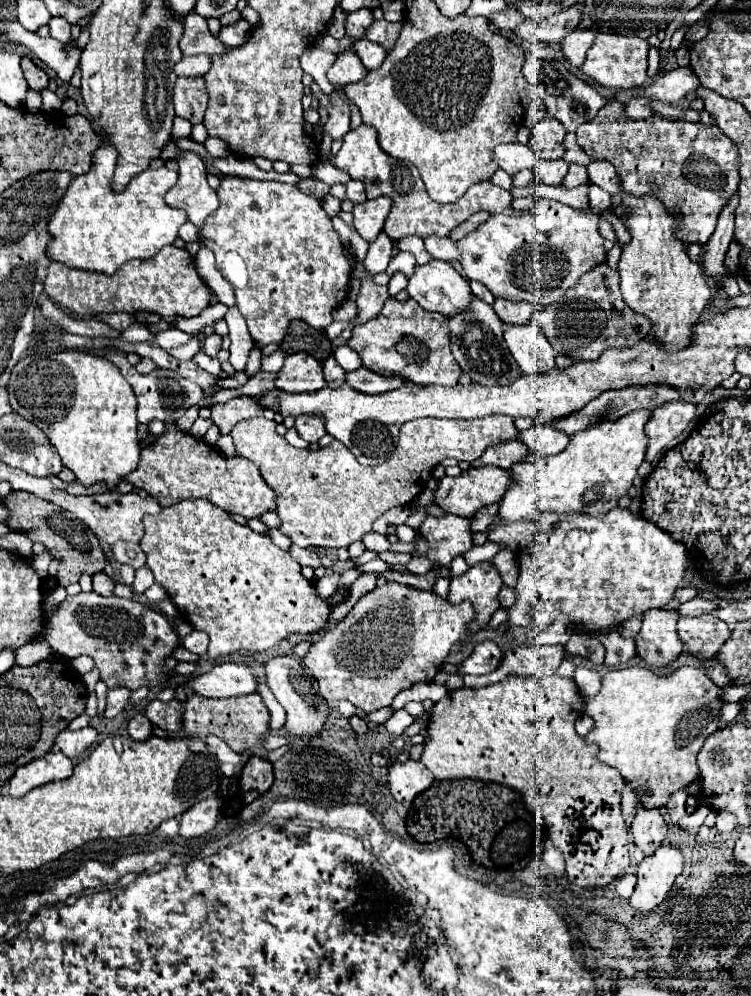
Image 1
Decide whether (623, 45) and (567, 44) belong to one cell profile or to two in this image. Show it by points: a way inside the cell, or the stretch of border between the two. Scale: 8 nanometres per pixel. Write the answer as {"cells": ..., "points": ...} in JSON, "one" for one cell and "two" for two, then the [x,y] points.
{"cells":"two","points":[[580,67],[585,63],[587,52],[592,48],[592,43],[594,43],[596,35],[598,34],[599,30]]}

